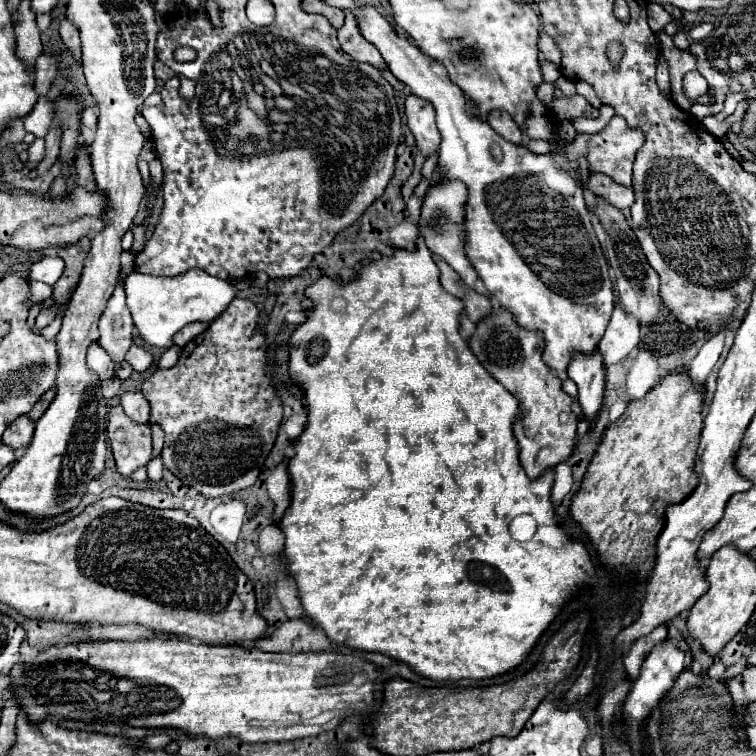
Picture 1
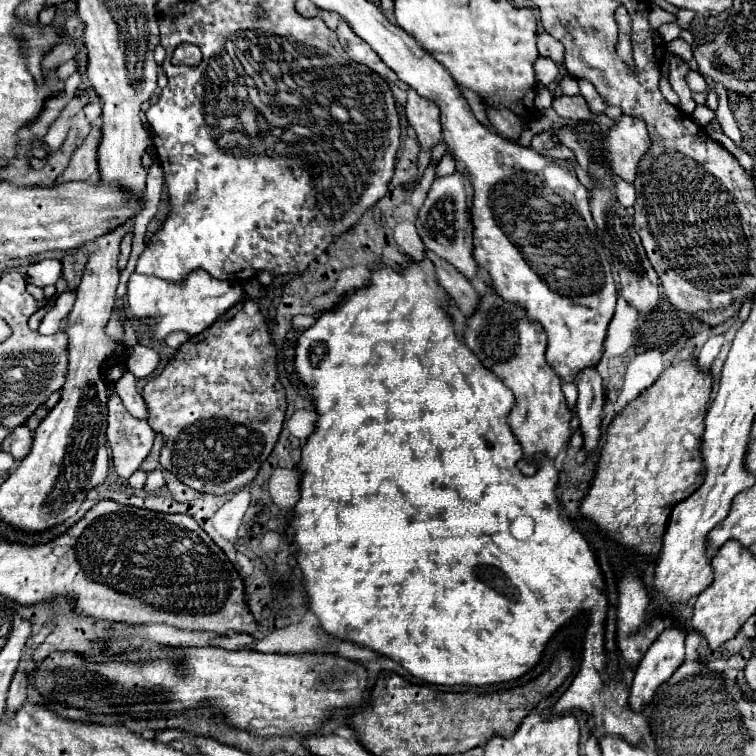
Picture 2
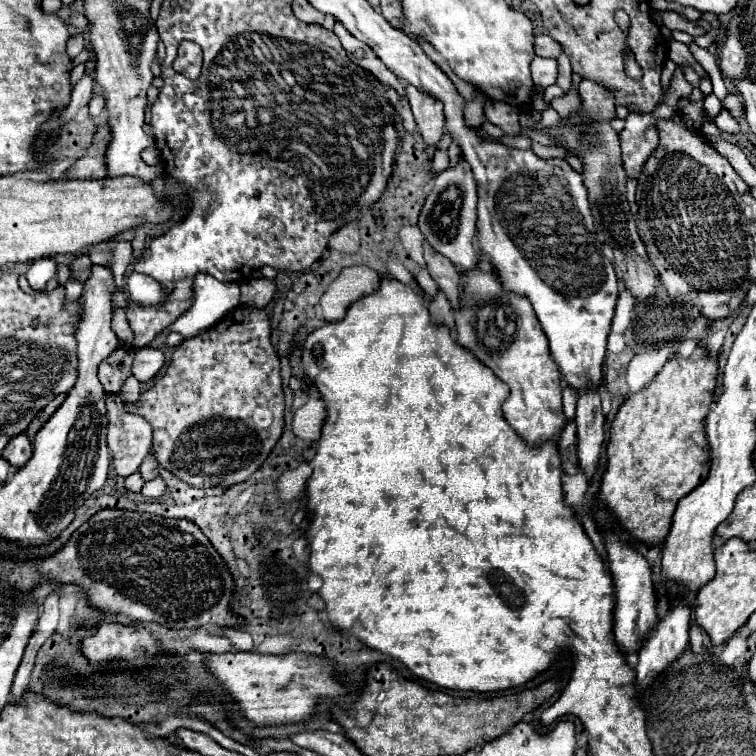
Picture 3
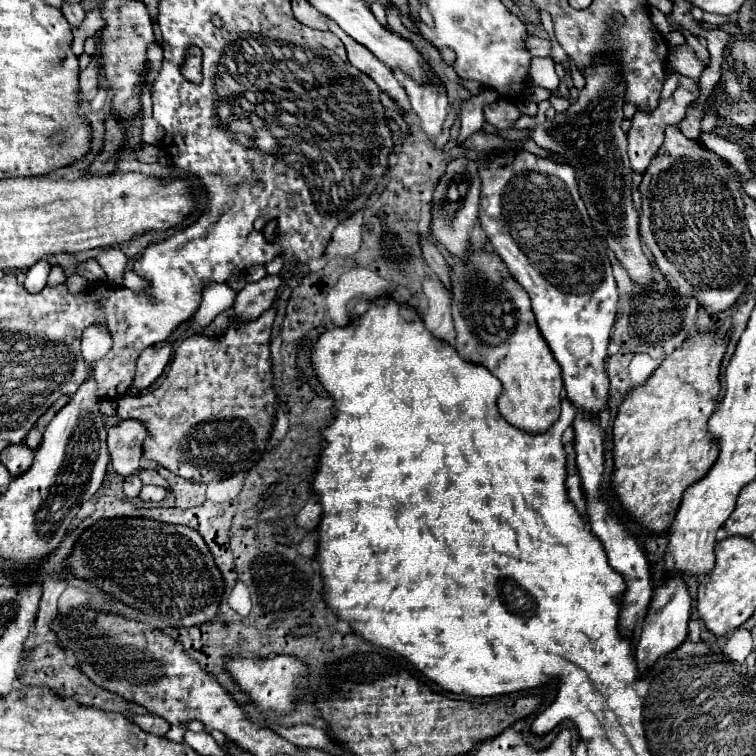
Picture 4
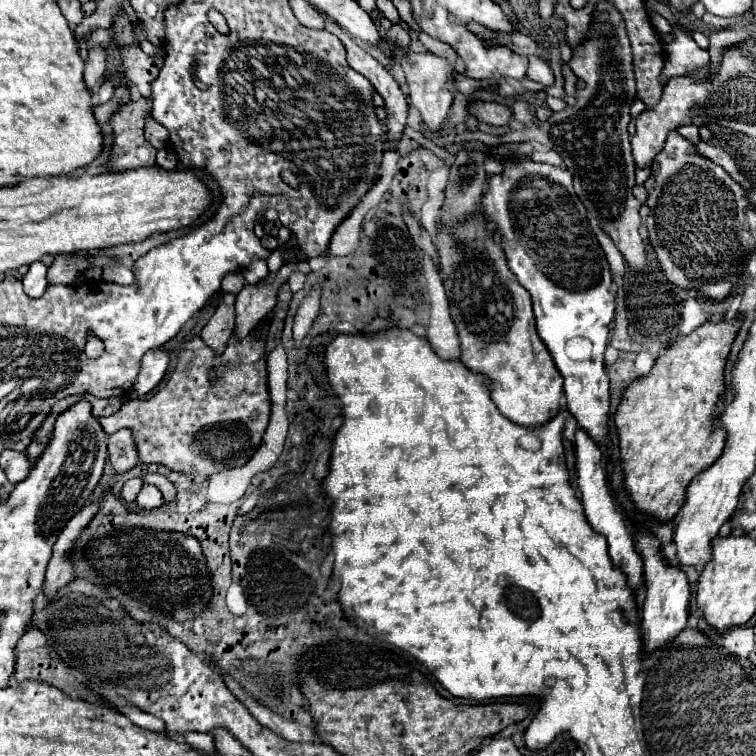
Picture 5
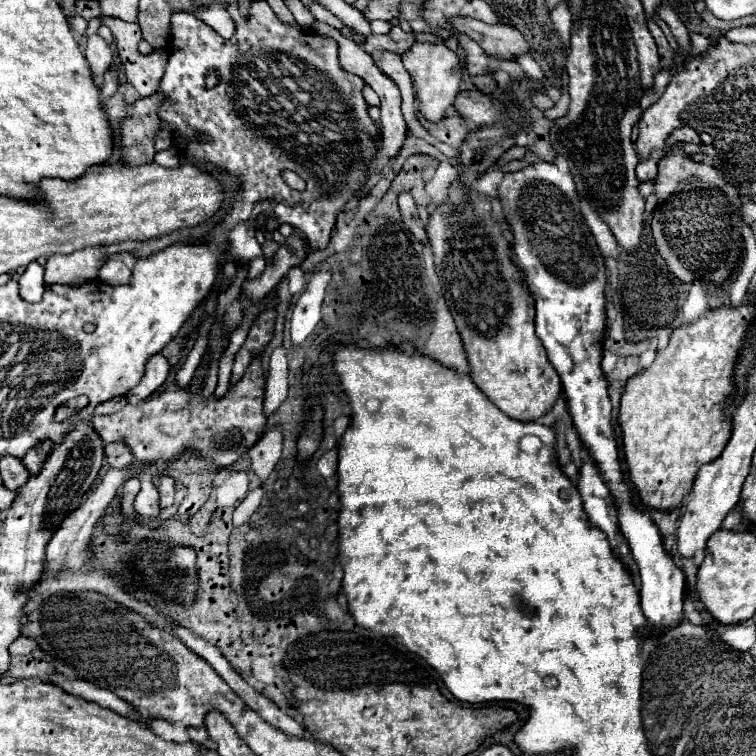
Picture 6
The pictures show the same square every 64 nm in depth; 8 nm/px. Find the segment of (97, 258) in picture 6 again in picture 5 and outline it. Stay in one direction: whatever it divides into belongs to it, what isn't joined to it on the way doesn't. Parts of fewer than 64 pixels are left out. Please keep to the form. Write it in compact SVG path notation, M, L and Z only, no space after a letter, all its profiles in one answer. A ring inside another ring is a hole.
M74 253L66 257L57 256L47 270L48 284L72 284L76 276L82 276L84 268L89 268L87 254Z

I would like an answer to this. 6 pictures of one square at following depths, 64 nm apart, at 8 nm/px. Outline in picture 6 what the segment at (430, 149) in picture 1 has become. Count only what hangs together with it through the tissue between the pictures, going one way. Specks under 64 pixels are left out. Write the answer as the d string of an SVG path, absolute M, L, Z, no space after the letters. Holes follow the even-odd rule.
M416 42L408 52L402 54L402 62L416 90L418 110L424 114L428 122L440 122L444 118L444 112L454 104L454 98L460 92L462 72L458 68L458 56L452 50L448 50L444 42Z

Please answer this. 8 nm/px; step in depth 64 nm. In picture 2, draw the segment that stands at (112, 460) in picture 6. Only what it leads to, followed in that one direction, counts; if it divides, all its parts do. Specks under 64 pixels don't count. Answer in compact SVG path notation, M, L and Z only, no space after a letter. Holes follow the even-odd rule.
M118 394L108 398L108 444L112 448L112 460L116 474L122 478L130 478L140 464L148 458L154 430L146 420L138 420L130 416L122 408L122 400Z

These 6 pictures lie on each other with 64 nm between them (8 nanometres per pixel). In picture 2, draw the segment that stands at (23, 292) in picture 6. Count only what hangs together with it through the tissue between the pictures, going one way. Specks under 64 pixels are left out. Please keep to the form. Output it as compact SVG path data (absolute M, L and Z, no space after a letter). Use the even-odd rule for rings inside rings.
M40 260L40 262L32 264L26 272L28 282L34 286L56 284L60 274L62 274L62 262L60 260Z

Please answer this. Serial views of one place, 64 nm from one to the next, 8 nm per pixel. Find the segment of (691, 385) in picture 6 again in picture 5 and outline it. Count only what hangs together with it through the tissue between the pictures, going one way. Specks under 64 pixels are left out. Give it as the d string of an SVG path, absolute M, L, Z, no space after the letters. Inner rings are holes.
M732 320L730 324L728 322L720 322L720 324L706 322L700 328L696 328L694 332L690 332L688 336L672 340L672 344L666 348L666 352L656 360L654 368L644 378L632 382L626 388L624 396L622 396L622 402L620 402L618 412L616 412L616 430L618 430L618 438L620 438L620 464L622 464L622 472L624 472L624 488L630 494L636 510L646 514L646 516L650 516L650 518L654 518L654 520L658 520L658 522L670 522L678 514L678 510L684 504L686 486L694 480L694 476L698 476L698 472L704 472L712 462L716 462L716 458L720 456L720 452L724 448L724 432L720 432L720 428L716 428L716 418L714 416L718 416L716 404L718 404L720 394L724 392L724 364L726 364L726 356L730 352L730 346L734 342L734 336L736 336L738 328L740 328L738 320Z

